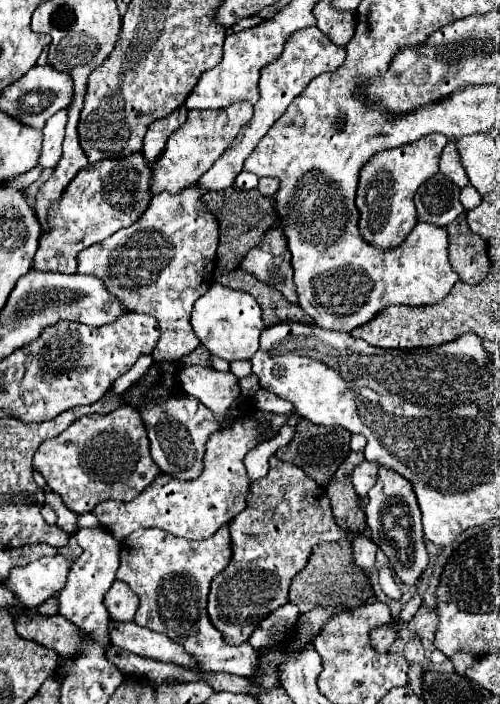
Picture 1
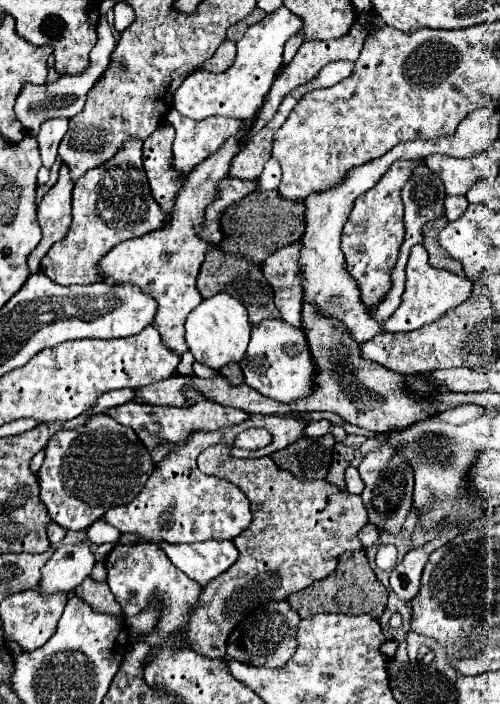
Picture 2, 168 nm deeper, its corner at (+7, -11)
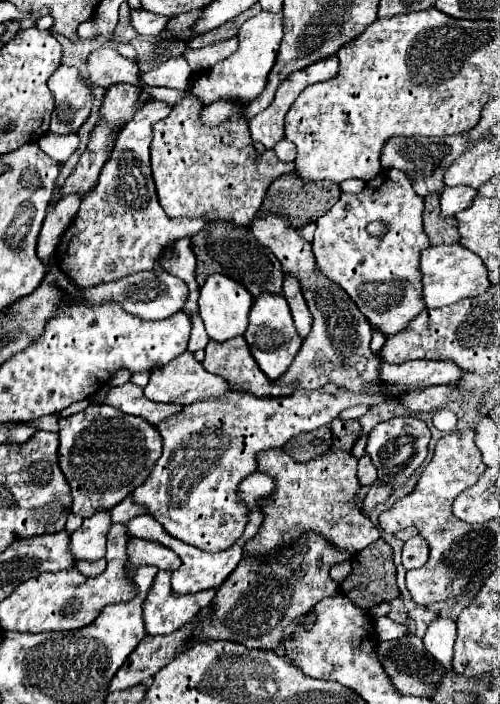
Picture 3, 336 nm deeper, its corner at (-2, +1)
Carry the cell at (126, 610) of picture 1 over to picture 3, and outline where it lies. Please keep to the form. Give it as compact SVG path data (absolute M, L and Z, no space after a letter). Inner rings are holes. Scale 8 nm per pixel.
M96 560L96 562L78 562L76 564L78 572L84 576L100 576L106 568L106 560Z

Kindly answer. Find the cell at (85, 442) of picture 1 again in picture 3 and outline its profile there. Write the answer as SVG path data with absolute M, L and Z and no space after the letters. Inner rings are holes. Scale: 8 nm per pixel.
M90 404L86 410L78 414L60 418L58 424L60 424L60 446L58 446L60 468L72 490L72 514L82 518L90 518L96 512L106 512L114 508L134 488L142 486L162 452L162 436L152 424L148 424L140 416L118 412L114 406L108 404Z

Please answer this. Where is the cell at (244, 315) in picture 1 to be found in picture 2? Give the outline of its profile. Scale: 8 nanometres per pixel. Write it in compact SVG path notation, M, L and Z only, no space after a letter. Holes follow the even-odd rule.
M217 294L211 298L205 298L189 316L185 322L185 330L187 330L187 344L189 350L193 352L195 360L217 370L221 366L227 366L229 362L241 362L241 358L245 356L247 344L249 344L249 332L251 332L251 324L247 320L247 310L245 306L239 304L239 300L235 300L229 294Z

